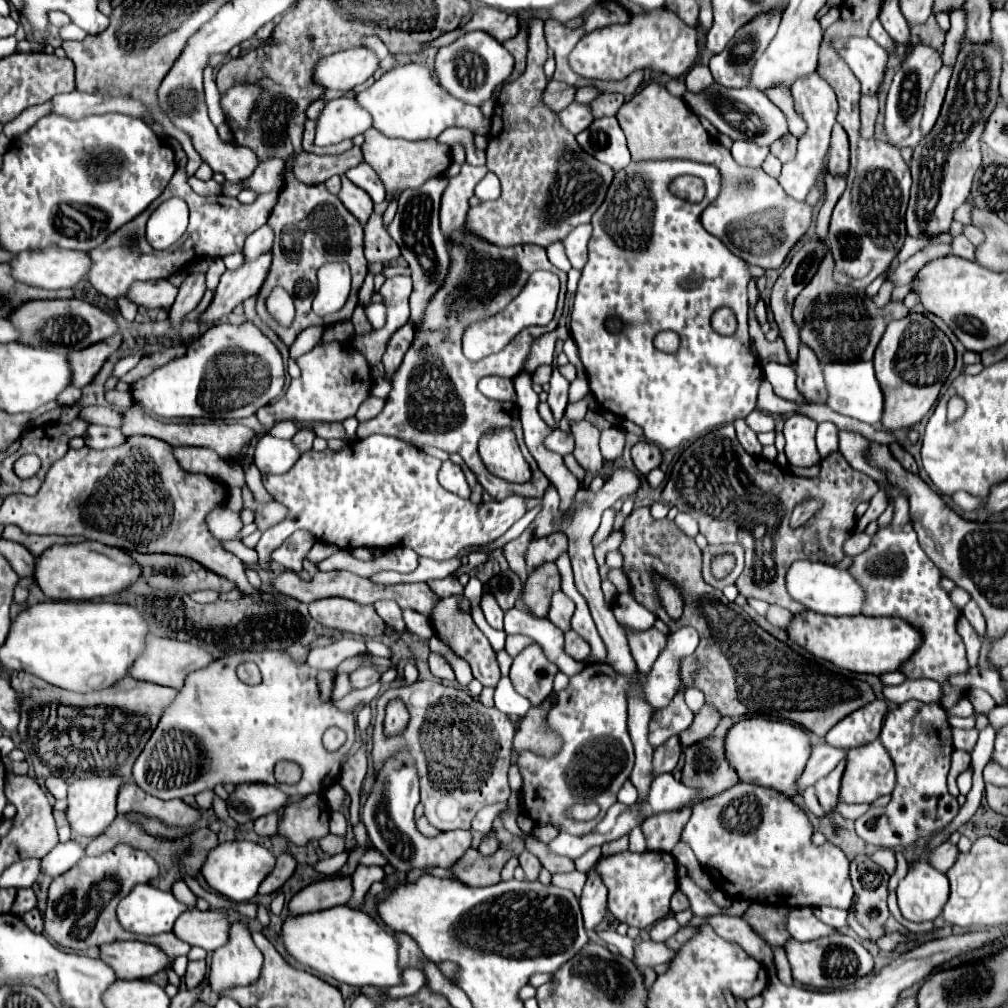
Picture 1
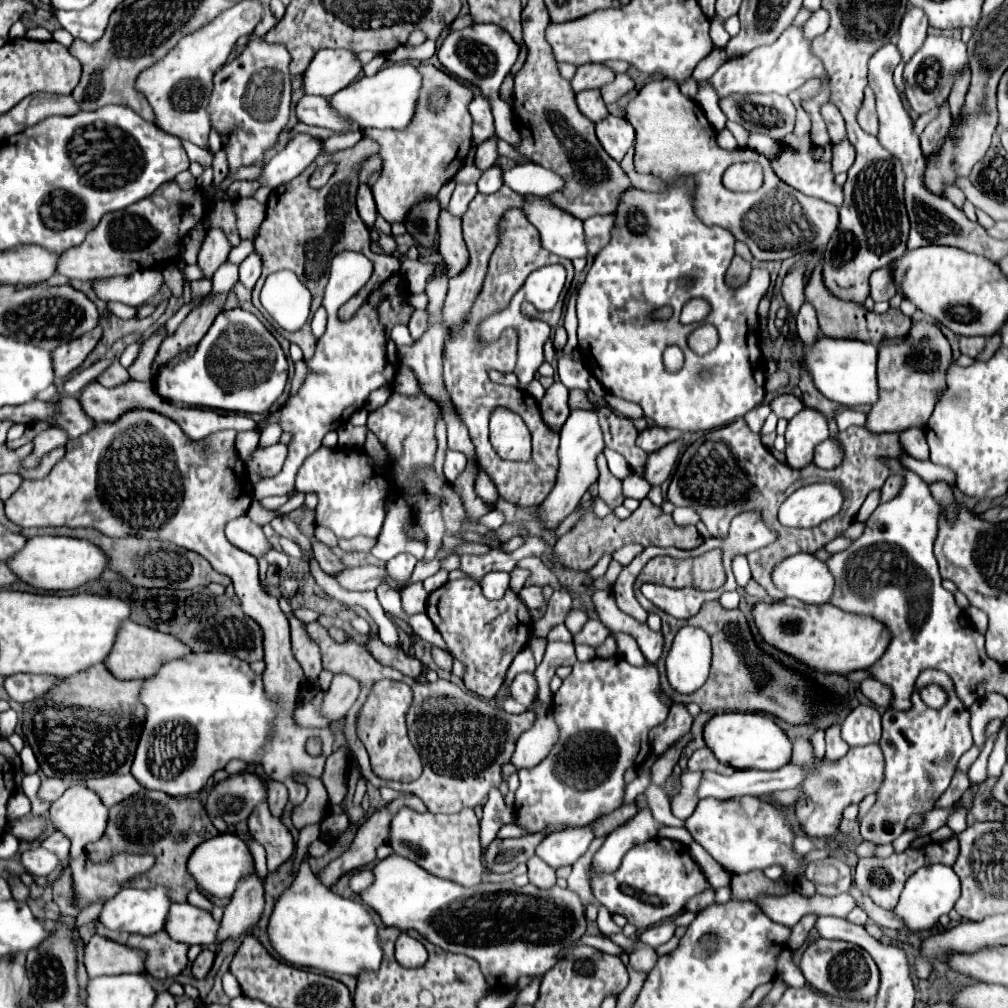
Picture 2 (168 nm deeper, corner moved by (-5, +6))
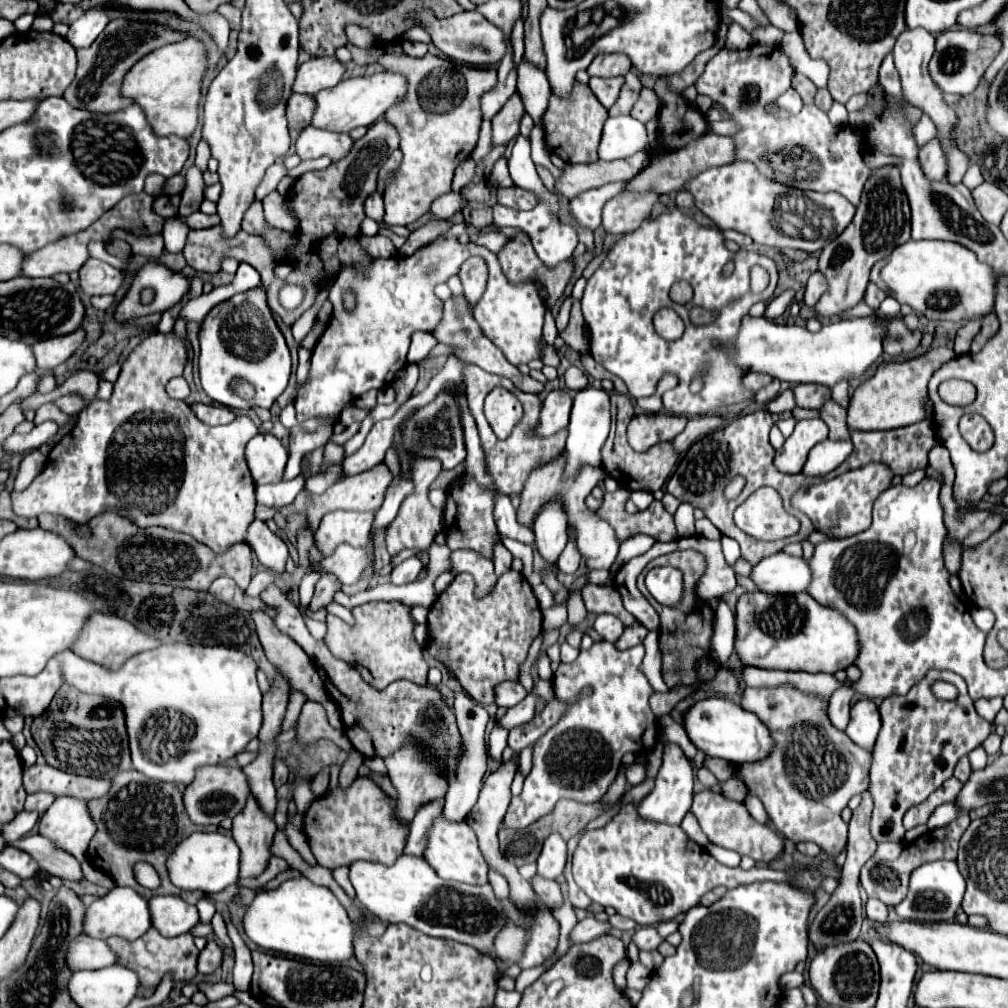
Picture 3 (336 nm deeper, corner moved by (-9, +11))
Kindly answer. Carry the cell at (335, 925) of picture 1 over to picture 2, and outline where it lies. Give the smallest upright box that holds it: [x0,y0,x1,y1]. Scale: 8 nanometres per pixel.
[268,854,384,976]

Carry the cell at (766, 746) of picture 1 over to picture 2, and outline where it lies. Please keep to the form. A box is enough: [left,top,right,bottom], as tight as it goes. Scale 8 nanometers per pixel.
[704,712,792,770]

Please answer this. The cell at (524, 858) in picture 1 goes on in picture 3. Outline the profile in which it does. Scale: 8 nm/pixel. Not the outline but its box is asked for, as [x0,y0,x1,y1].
[532,877,564,909]

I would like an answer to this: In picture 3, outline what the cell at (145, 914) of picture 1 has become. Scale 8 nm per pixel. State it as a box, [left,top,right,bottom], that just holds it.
[82,887,150,941]

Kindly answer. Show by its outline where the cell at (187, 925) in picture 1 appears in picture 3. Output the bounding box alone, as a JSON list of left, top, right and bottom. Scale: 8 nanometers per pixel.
[148,895,198,937]

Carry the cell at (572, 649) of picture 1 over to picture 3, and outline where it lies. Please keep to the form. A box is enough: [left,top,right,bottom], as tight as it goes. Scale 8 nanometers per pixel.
[594,613,624,643]

